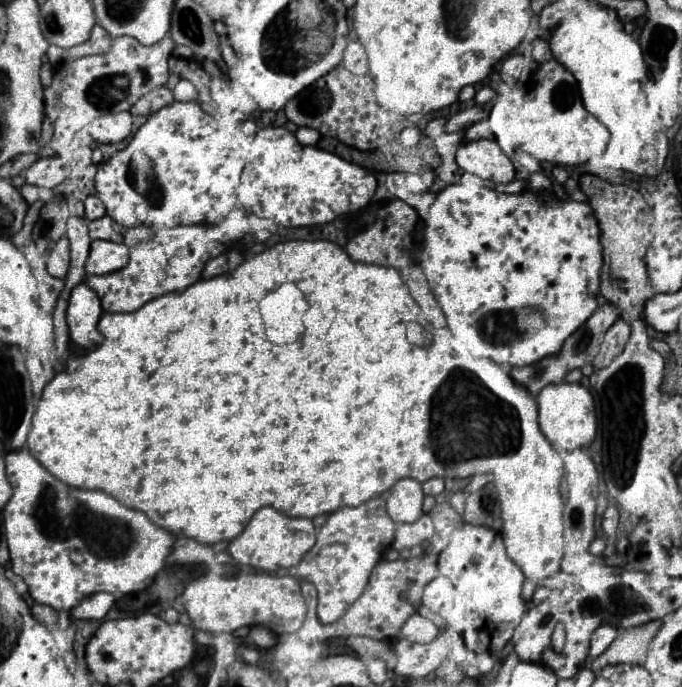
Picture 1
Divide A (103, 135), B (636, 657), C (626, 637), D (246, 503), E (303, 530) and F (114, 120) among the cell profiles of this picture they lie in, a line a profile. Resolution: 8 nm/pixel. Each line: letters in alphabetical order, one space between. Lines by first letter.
A F
B C
D
E

